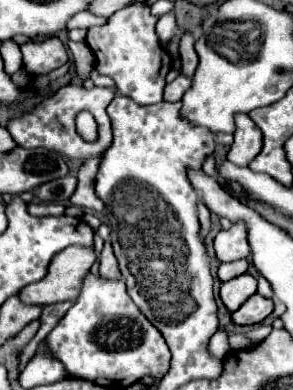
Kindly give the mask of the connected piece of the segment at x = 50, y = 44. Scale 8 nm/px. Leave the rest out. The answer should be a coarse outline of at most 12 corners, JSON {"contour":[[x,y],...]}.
{"contour":[[37,38],[21,46],[23,66],[47,74],[67,62],[59,38]]}

